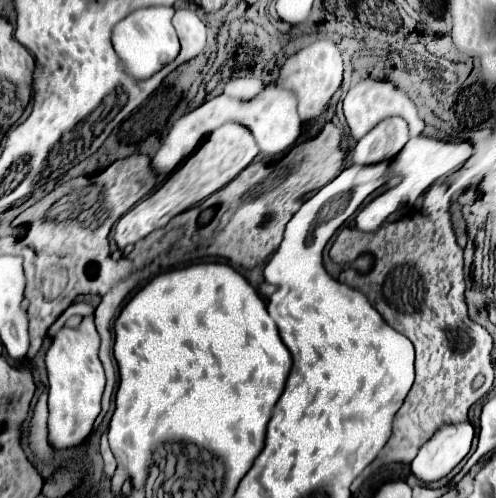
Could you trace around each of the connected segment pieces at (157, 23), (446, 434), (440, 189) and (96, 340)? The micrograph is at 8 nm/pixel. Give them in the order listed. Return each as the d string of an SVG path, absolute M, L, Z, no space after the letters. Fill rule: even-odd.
M156 6L156 8L142 8L130 12L124 20L120 20L114 30L112 30L112 46L116 48L120 60L126 66L126 72L136 78L144 80L162 70L166 64L170 64L178 52L180 52L180 42L176 36L176 30L172 26L172 14L174 8L166 6Z
M470 422L442 426L416 454L410 468L422 482L436 482L444 478L468 452L474 438Z
M434 184L434 186L430 186L430 190L424 196L420 212L430 214L430 212L434 212L434 210L438 210L442 206L448 206L448 202L450 202L448 184Z
M84 318L78 328L62 328L54 336L46 352L49 383L48 440L56 448L78 446L90 434L92 424L100 414L100 400L106 378L98 358L98 348L100 348L100 336L96 332L94 318Z

